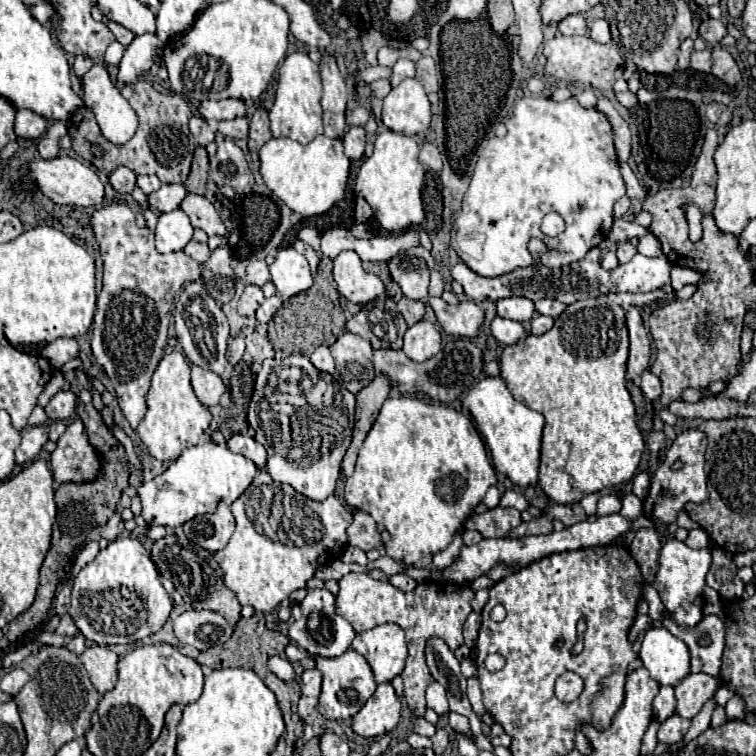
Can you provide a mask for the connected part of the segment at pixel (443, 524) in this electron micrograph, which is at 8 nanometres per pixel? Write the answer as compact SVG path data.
M400 396L388 398L372 424L372 430L358 452L354 474L346 480L344 500L356 510L366 510L376 522L386 526L392 536L386 544L386 554L390 558L414 564L416 568L430 568L432 554L450 544L458 526L472 514L492 484L496 484L496 472L470 418L448 404Z

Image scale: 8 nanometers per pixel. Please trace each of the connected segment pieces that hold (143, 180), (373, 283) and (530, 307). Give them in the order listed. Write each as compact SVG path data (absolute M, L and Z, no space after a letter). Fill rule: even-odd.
M138 176L138 188L144 192L144 194L150 194L150 192L154 192L154 190L158 190L160 188L160 180L158 180L158 176Z
M352 250L340 252L334 258L332 272L334 272L336 290L340 292L340 296L344 296L356 304L366 304L362 300L366 300L370 296L378 298L384 292L384 282L376 274L366 272L362 268L358 254Z
M522 296L502 298L502 300L496 302L496 308L498 308L498 316L510 318L510 320L516 320L516 322L532 320L532 316L536 312L534 302L528 300L528 298L522 298Z

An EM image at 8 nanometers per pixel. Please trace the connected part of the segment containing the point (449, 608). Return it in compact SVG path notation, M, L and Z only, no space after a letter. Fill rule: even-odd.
M346 574L338 584L340 584L340 592L336 594L336 612L344 620L348 620L358 634L386 622L394 622L404 628L408 640L408 660L402 672L404 698L416 716L424 716L426 712L424 692L434 682L430 670L426 668L426 658L424 658L426 640L430 640L430 636L442 636L442 640L446 640L450 650L456 650L458 646L464 644L462 624L472 612L470 606L474 600L472 588L468 584L426 582L426 584L418 584L412 592L402 592L394 588L390 582L374 580L366 574Z

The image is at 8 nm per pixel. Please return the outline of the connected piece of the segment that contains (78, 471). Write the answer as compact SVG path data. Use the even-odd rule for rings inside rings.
M80 418L66 428L50 456L50 468L56 484L94 482L100 476L100 468L104 466L102 454L90 444Z

